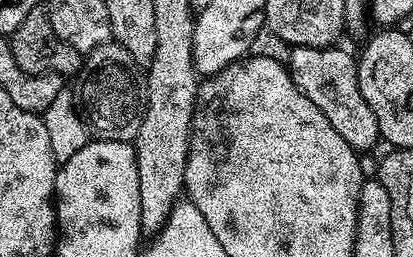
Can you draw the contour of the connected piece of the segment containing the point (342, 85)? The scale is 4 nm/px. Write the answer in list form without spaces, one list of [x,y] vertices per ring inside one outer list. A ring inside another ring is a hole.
[[[297,45],[288,54],[286,68],[298,91],[302,91],[302,95],[306,95],[306,99],[310,99],[310,103],[314,103],[314,107],[318,107],[326,119],[330,119],[330,127],[334,127],[334,131],[338,131],[338,135],[342,135],[342,139],[346,139],[352,149],[372,149],[376,141],[381,140],[378,119],[374,119],[374,111],[370,111],[366,99],[362,99],[356,78],[357,58],[340,48],[319,49]]]

